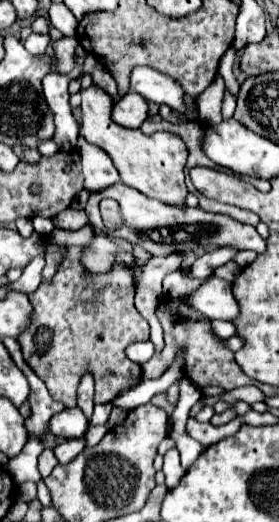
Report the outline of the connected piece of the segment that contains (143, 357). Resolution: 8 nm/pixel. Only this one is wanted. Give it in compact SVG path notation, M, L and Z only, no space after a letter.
M139 341L139 343L131 343L131 347L127 347L127 359L131 359L133 363L147 363L151 357L155 355L155 345L151 341Z

